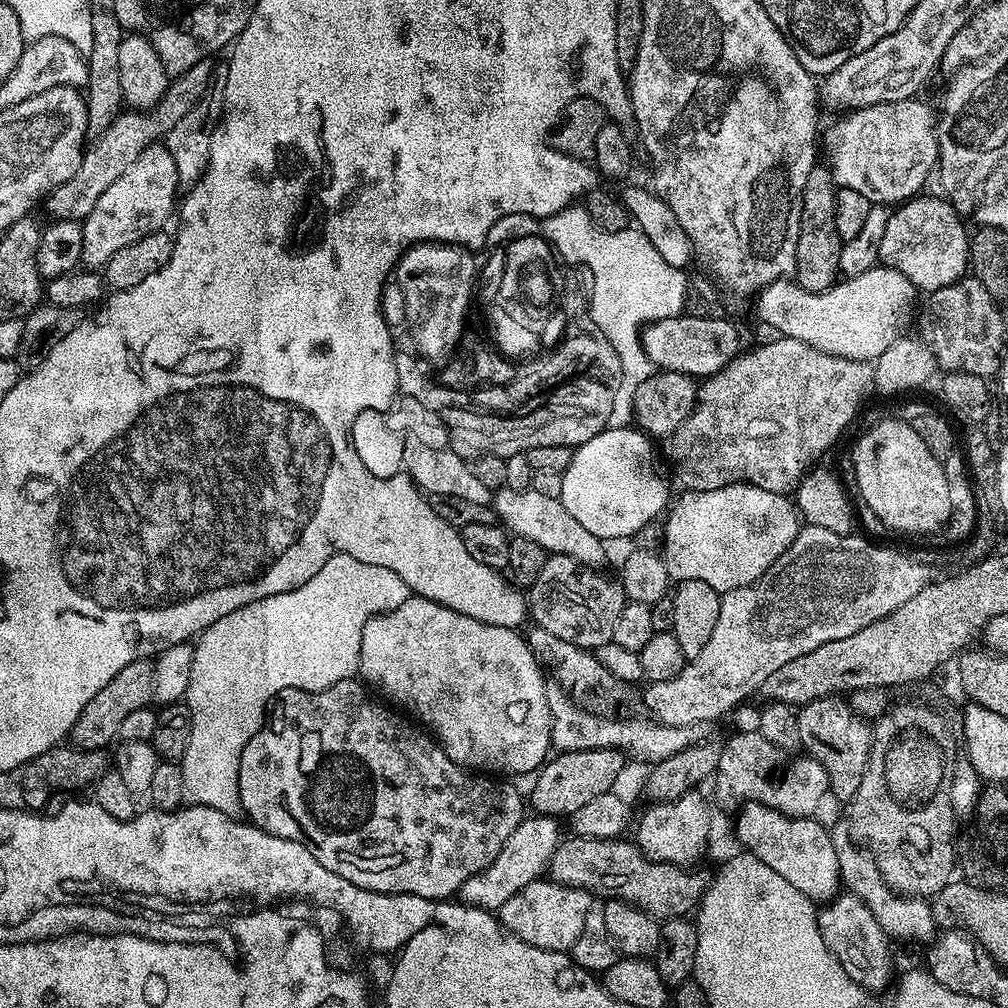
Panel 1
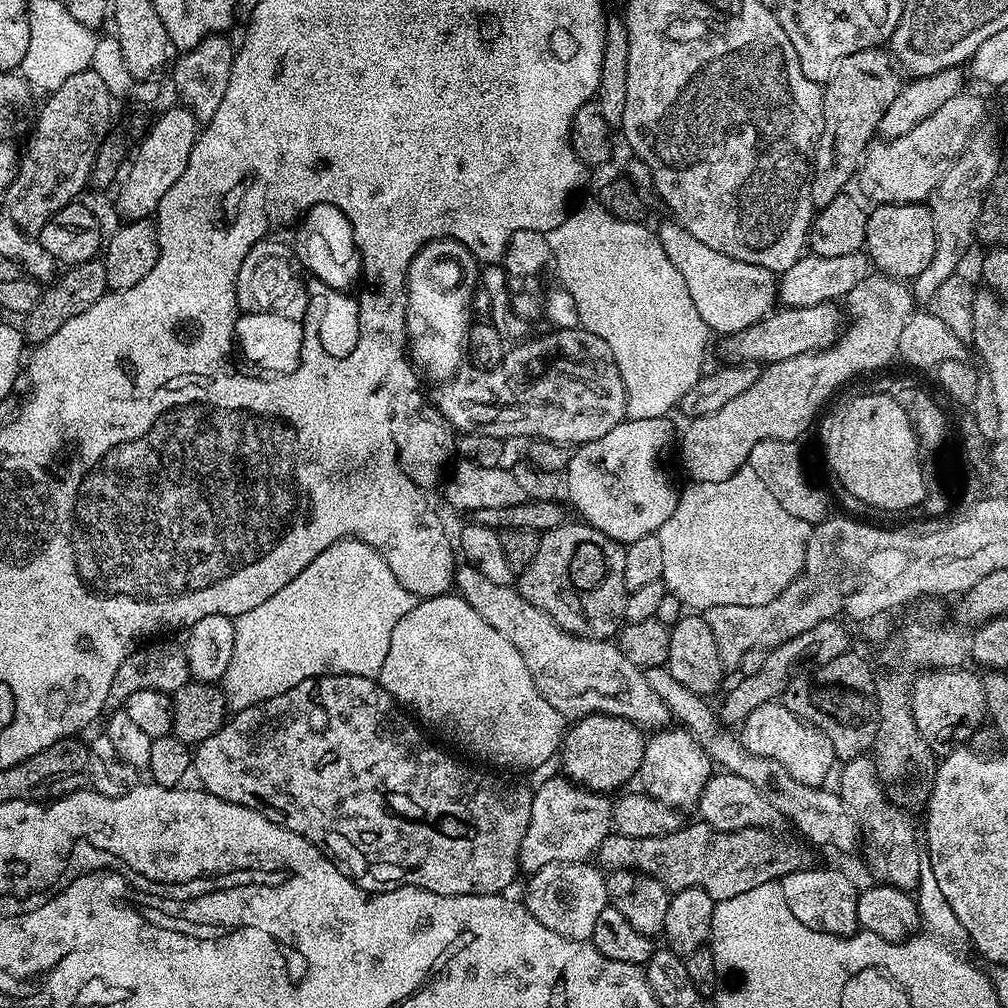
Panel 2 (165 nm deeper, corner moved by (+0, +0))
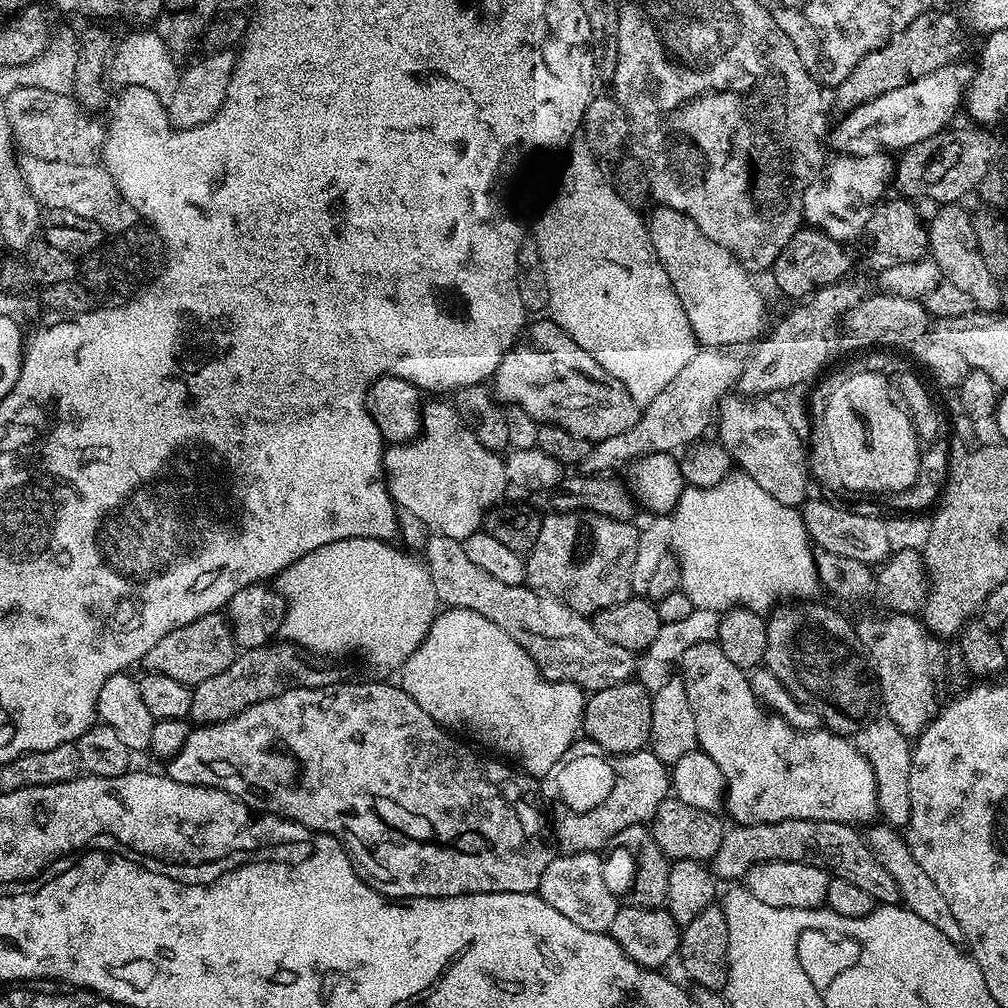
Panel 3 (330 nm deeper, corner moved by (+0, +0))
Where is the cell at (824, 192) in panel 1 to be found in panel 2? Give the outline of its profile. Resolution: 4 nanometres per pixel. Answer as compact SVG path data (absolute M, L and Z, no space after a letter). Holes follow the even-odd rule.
M883 47L858 50L858 54L846 54L837 60L830 78L823 85L824 109L820 137L812 157L812 185L810 194L817 209L825 208L834 198L845 191L848 183L853 183L858 165L866 149L877 135L882 114L898 98L902 87L901 69L895 59Z

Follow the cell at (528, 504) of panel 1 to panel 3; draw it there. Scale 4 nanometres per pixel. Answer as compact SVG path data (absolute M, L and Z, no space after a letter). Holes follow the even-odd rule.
M432 398L422 408L422 431L414 440L404 444L393 444L384 450L384 485L396 502L397 509L409 512L416 520L421 520L429 533L446 538L463 541L470 534L481 531L484 526L484 515L491 508L501 503L504 491L510 485L506 478L504 461L497 453L482 446L474 434L465 428L462 418L458 418L455 407L444 398Z

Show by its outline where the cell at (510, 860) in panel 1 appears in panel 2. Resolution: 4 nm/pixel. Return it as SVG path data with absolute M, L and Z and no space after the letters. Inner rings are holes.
M560 774L550 777L540 789L532 792L530 826L526 826L526 834L520 847L520 872L531 874L542 870L542 866L550 866L554 862L579 864L595 857L600 851L602 842L613 831L612 806L613 801L607 795L581 788Z

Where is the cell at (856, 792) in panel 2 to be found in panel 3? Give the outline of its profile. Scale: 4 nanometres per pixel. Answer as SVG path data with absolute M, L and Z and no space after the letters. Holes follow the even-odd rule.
M874 718L869 724L857 730L854 734L854 743L859 752L870 762L870 770L874 770L876 806L879 815L893 826L907 825L910 818L910 762L913 750L909 737L904 736L902 730L898 730L898 726L894 726L894 722L890 722L886 718Z

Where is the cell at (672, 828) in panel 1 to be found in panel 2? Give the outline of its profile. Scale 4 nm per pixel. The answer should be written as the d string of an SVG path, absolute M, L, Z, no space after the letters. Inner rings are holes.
M668 726L663 730L653 731L647 737L638 784L644 795L662 802L667 808L695 809L700 803L706 782L713 774L714 765L706 750L702 750L702 746L698 746L696 739L682 726Z

